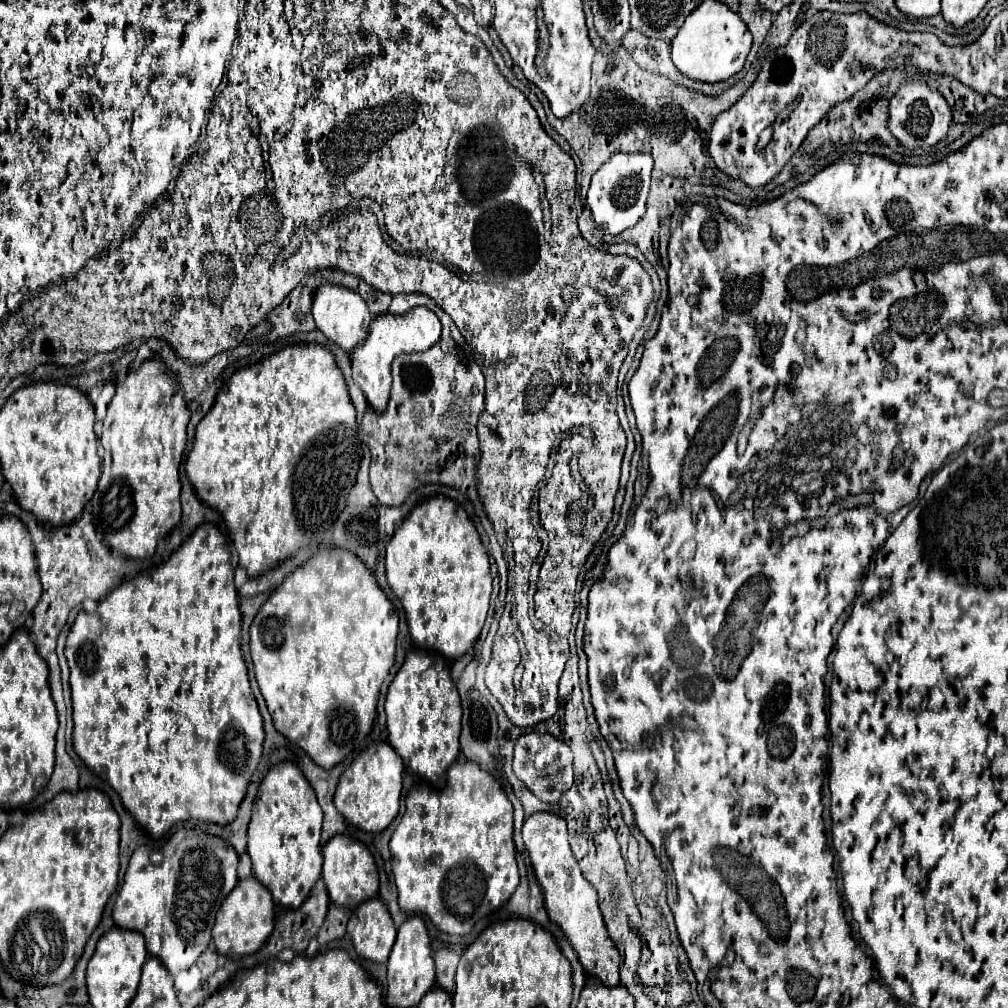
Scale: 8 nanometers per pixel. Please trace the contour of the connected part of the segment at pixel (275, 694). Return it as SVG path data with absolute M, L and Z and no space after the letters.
M338 547L320 549L296 571L286 575L260 607L250 627L252 665L276 731L304 749L316 765L324 769L338 765L372 729L378 691L394 665L396 635L398 613L394 613L394 605L368 567L350 551Z

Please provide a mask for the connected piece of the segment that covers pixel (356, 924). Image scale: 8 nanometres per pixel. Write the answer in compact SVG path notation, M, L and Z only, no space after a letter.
M380 897L368 899L352 911L348 935L360 957L374 963L386 963L396 939L396 927Z

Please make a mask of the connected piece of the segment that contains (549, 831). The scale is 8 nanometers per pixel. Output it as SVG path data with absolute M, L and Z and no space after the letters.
M534 813L522 825L522 839L528 849L536 879L544 893L544 903L550 919L558 923L564 935L570 939L580 963L584 969L598 977L604 985L614 987L620 983L618 967L620 967L620 953L612 943L608 929L602 921L602 913L598 907L598 893L596 889L584 879L576 857L568 843L568 829L566 821L556 813Z

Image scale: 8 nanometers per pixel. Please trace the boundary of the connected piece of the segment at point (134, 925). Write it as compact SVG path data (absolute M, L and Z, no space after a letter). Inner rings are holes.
M178 829L158 849L162 853L160 863L152 863L152 859L150 859L152 851L154 851L152 847L142 845L132 853L126 875L124 875L124 883L122 883L116 903L114 903L112 917L120 929L140 931L146 939L148 953L158 957L166 965L166 969L172 975L176 975L180 971L190 969L196 963L196 959L206 951L206 947L210 943L210 931L212 931L216 913L218 913L222 901L226 899L226 895L238 883L238 875L236 875L238 853L224 839L204 833L204 831L196 831L196 829Z

